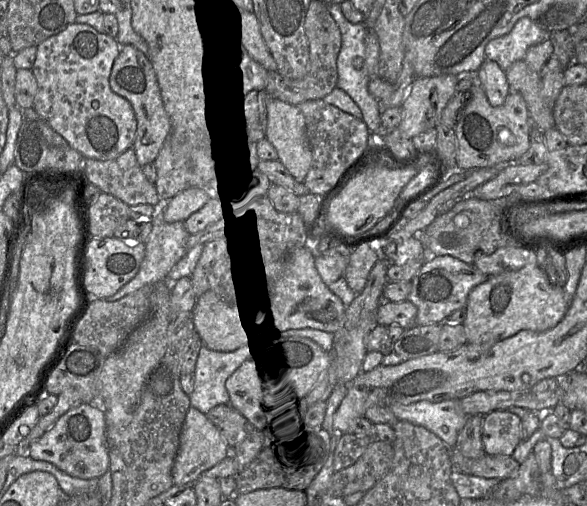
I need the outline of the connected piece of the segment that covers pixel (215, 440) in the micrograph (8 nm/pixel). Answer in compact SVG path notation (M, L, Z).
M190 406L180 432L179 447L172 467L173 483L175 485L195 483L203 471L211 468L229 454L231 454L231 447L217 426L206 414Z

